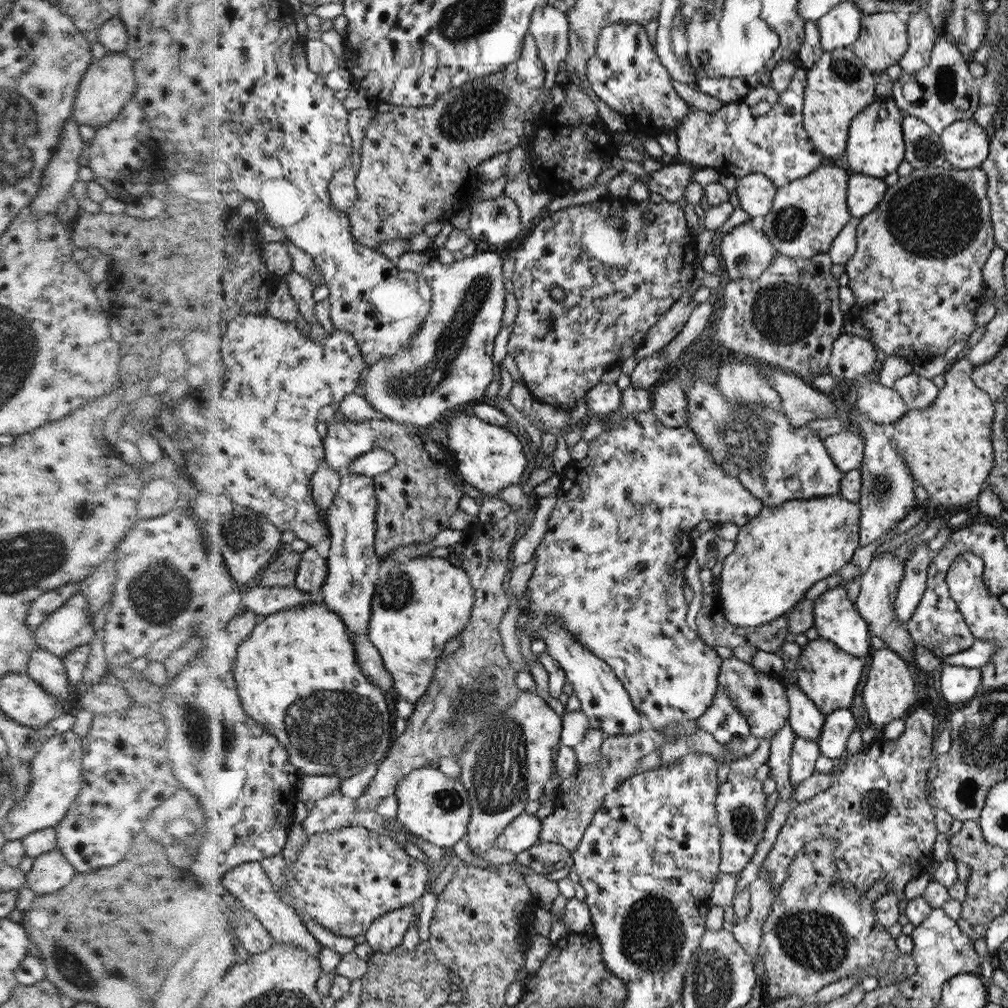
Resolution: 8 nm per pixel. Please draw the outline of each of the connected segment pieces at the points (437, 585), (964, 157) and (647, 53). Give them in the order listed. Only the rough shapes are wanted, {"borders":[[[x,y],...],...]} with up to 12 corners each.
{"borders":[[[449,557],[379,580],[369,637],[400,698],[429,693],[475,590]],[[974,119],[939,137],[947,166],[976,169],[989,156],[988,134]],[[641,24],[601,29],[586,80],[636,134],[682,126]]]}

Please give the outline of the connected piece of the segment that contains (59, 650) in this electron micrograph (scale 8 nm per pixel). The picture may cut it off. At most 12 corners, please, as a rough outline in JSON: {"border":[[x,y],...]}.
{"border":[[81,592],[35,630],[38,646],[62,658],[95,634]]}

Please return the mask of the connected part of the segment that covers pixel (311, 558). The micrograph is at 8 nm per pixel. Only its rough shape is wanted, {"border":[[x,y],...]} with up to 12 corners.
{"border":[[310,546],[296,586],[318,593],[330,572],[328,559]]}

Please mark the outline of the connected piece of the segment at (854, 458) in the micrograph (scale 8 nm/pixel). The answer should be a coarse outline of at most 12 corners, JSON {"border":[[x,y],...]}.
{"border":[[842,430],[823,443],[838,470],[861,467],[862,437]]}

